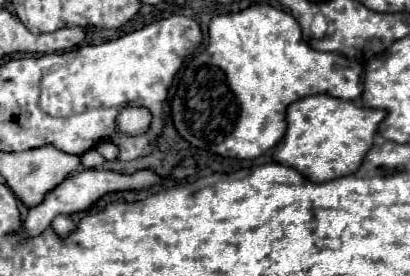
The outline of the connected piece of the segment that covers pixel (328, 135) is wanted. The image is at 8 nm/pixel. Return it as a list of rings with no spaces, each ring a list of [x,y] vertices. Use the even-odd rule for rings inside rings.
[[[311,95],[299,99],[287,109],[287,133],[275,147],[273,159],[281,165],[297,169],[311,181],[351,175],[351,171],[363,163],[363,155],[367,155],[367,151],[373,147],[373,139],[385,117],[387,111],[383,109],[357,107],[353,101],[331,95]]]

